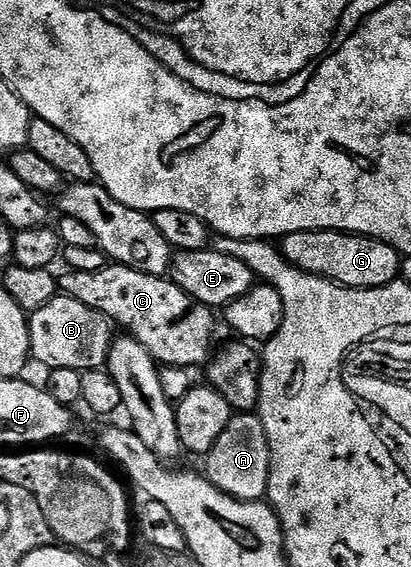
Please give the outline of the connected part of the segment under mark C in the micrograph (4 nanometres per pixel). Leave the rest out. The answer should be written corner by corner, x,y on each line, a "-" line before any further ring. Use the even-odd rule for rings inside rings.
109,263
101,271
67,271
61,277
61,289
64,294
73,299
81,299
85,307
93,307
101,311
120,330
134,337
145,351
151,353
152,359
160,366
182,365
184,367
202,366
212,356
211,344
215,341
216,314
205,305
198,305
181,287
174,285
167,277
145,275
141,271
133,271
133,267

